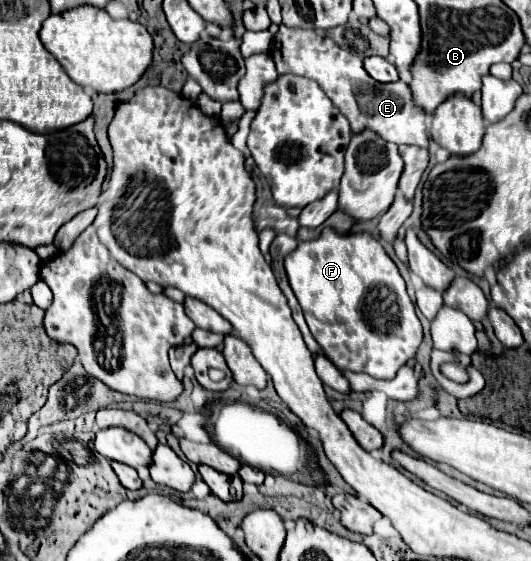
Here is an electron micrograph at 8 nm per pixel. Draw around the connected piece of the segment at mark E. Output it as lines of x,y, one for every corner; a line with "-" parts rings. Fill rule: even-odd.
280,24
280,30
274,36
272,58
278,74
296,74
316,80
332,104
348,118
354,134
372,130
380,134
380,138
398,146
416,144
420,148
428,148
426,114
412,102
408,84
402,80
392,84
380,84
372,80
362,68
362,58
352,52
344,52
334,40
320,36
314,30
294,30

